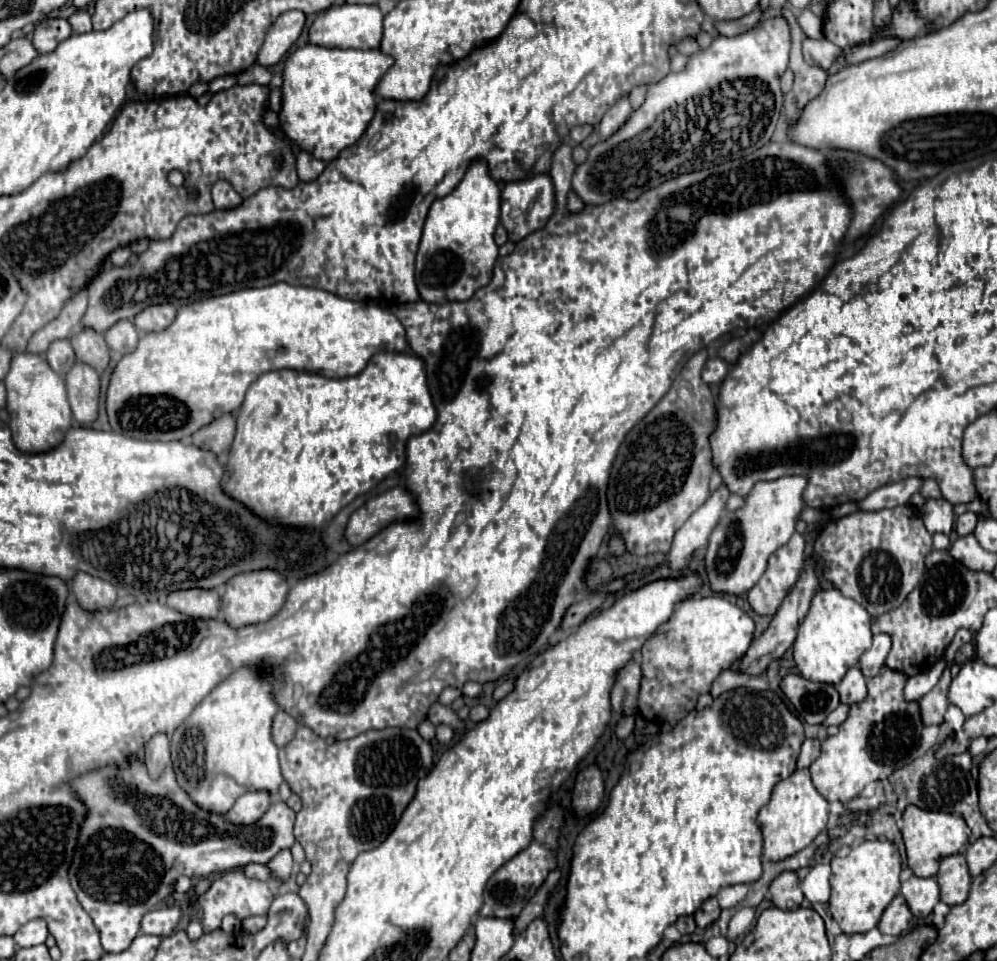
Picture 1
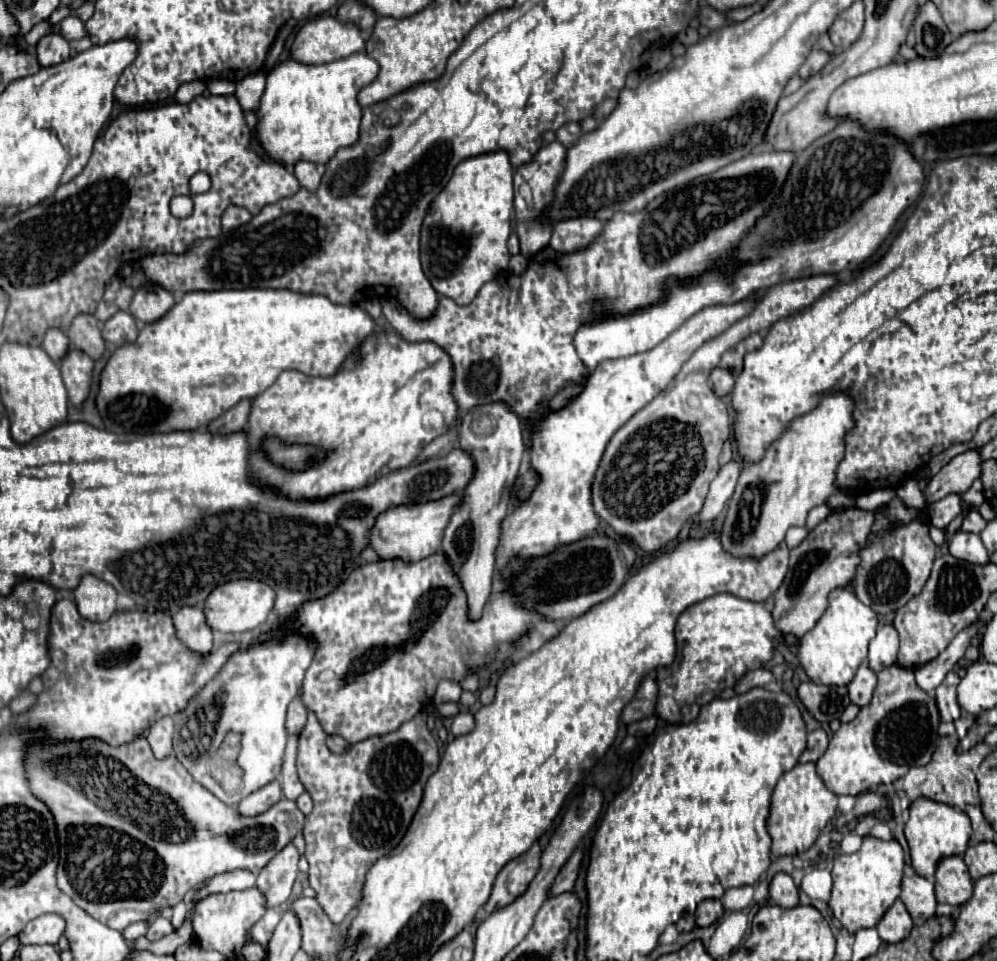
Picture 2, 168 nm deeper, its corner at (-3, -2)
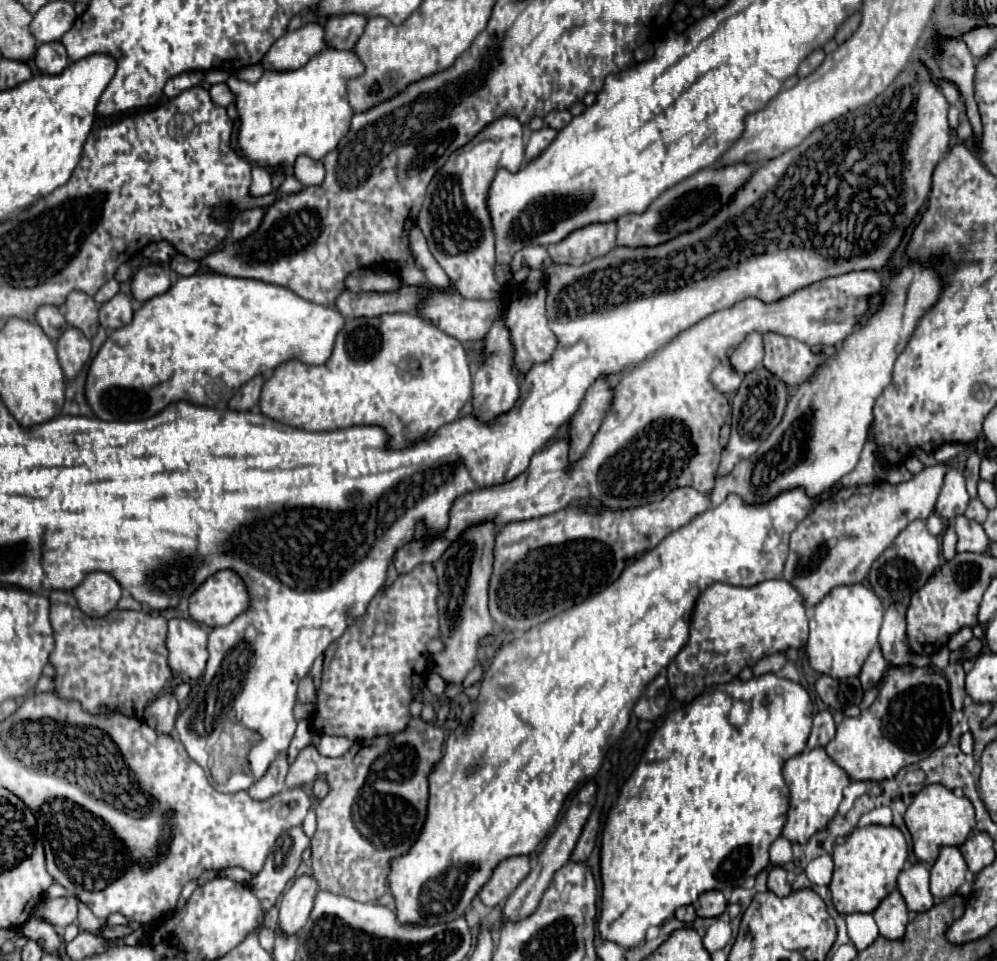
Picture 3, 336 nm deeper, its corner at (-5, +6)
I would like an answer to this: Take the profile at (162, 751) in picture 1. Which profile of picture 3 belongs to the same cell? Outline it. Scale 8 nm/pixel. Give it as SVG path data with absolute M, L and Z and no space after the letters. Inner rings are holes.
M164 694L144 708L146 724L160 734L172 734L176 716L178 716L178 700L172 694Z

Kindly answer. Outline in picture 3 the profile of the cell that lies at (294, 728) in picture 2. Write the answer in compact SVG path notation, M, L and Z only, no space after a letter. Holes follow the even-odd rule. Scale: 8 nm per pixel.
M308 674L308 676L304 676L304 678L300 680L300 686L298 686L298 700L300 700L300 702L312 702L314 696L316 696L314 680L312 680L312 676Z

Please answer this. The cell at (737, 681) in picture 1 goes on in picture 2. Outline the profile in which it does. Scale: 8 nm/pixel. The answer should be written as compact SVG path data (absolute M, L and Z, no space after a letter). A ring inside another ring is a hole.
M766 668L750 670L750 672L746 672L746 674L742 676L742 680L736 682L734 692L736 692L736 694L744 694L744 692L756 688L756 686L766 686L766 684L770 684L770 682L774 682L774 676L772 676L770 670L766 670Z

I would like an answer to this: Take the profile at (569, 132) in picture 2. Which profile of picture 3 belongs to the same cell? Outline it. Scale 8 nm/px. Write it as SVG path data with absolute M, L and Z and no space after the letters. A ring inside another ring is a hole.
M564 110L564 112L550 112L550 114L544 116L544 122L546 122L548 126L552 126L554 130L564 128L570 120L572 120L572 116L570 116L568 110Z

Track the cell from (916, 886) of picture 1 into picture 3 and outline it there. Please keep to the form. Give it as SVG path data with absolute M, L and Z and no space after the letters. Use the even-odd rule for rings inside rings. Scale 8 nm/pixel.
M912 864L904 868L898 876L898 890L912 912L926 912L934 906L934 896L930 894L930 872L922 864Z

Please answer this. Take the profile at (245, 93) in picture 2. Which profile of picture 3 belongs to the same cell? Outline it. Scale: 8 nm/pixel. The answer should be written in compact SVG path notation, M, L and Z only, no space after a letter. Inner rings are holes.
M214 84L214 86L210 86L208 92L210 92L212 102L216 102L218 106L228 106L228 104L234 102L234 96L230 94L226 84Z

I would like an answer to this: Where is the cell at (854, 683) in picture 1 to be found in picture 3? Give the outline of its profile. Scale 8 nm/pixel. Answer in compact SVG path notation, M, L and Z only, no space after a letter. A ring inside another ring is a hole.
M876 646L876 648L870 652L870 656L866 658L866 662L864 662L864 666L862 666L862 672L860 672L860 682L862 682L864 690L870 690L870 688L874 688L874 686L878 684L878 680L882 678L886 666L888 666L888 664L886 664L886 660L884 660L884 656L882 656L882 650Z

